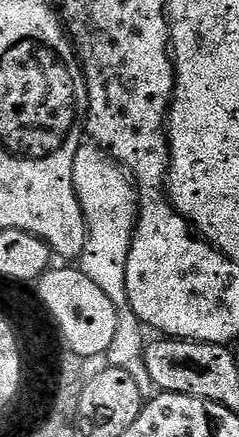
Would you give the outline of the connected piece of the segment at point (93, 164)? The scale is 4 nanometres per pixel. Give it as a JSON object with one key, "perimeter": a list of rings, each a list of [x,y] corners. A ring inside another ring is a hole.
{"perimeter":[[[86,142],[78,148],[73,163],[73,188],[85,214],[87,228],[85,250],[78,260],[79,271],[108,295],[117,310],[116,334],[104,358],[109,367],[124,370],[135,379],[144,400],[153,399],[158,389],[146,368],[146,332],[127,296],[127,260],[138,221],[137,195],[131,177],[105,149],[93,142]]]}

